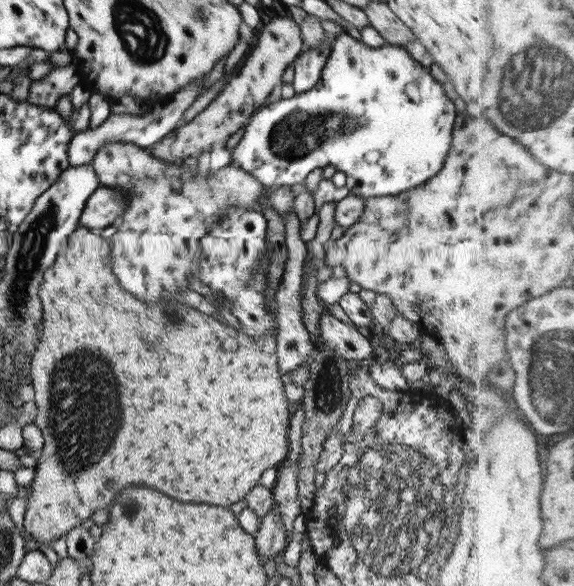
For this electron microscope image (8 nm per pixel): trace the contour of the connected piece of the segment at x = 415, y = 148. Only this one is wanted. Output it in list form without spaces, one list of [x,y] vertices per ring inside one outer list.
[[[344,32],[337,34],[330,43],[331,48],[327,56],[327,62],[322,67],[320,78],[316,80],[316,84],[306,92],[295,94],[287,99],[273,101],[273,103],[256,110],[247,124],[244,125],[244,131],[236,145],[230,150],[229,158],[232,158],[234,164],[238,164],[240,170],[253,176],[261,185],[271,188],[298,187],[310,171],[316,168],[324,168],[330,164],[334,165],[336,171],[344,172],[345,187],[349,190],[349,194],[362,198],[395,195],[426,182],[436,174],[436,170],[440,170],[440,164],[444,163],[442,160],[444,160],[444,156],[448,152],[448,146],[450,146],[450,132],[452,132],[456,111],[460,106],[459,103],[448,88],[442,86],[430,76],[429,69],[422,68],[416,60],[412,60],[402,47],[384,44],[381,47],[372,48],[365,45],[362,40],[356,40]]]

